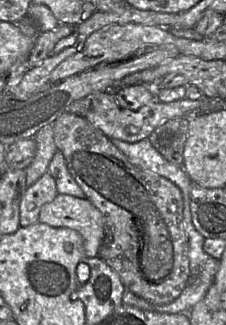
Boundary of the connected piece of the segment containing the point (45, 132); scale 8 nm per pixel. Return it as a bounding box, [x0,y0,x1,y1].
[25,125,58,186]

